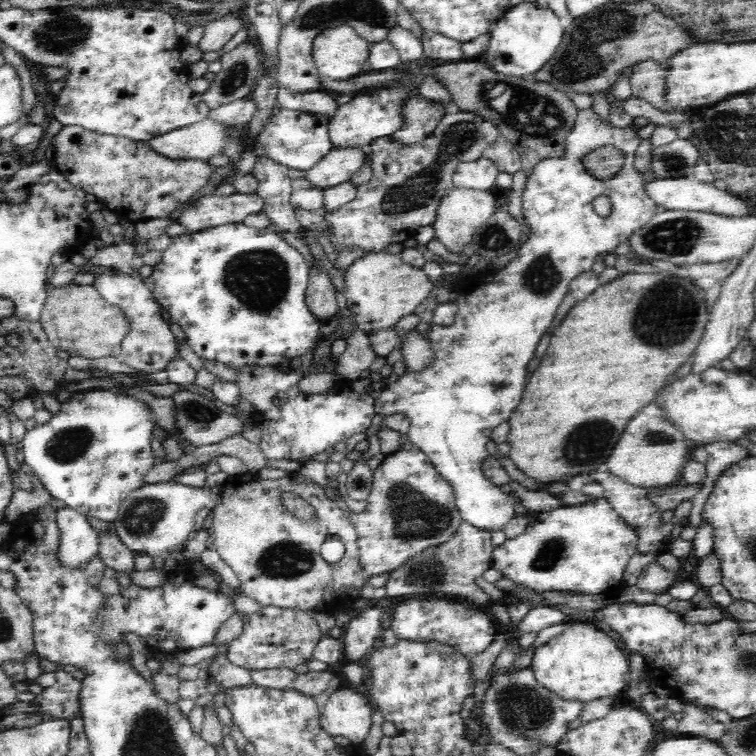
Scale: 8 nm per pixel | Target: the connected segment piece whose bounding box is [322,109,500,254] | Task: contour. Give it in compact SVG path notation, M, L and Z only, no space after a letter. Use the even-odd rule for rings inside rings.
M450 110L438 122L434 131L426 140L415 146L398 147L389 137L380 137L372 141L368 147L373 153L373 173L370 179L360 183L356 198L331 211L323 212L323 218L328 223L330 248L334 254L344 250L361 250L368 254L387 252L392 244L408 245L419 227L432 225L436 218L437 202L450 188L453 168L460 162L473 162L483 157L484 152L500 136L500 127L495 120L483 118L470 110Z

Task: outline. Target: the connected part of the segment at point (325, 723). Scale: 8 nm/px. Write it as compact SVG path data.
M343 683L336 690L330 687L318 698L318 704L317 724L326 734L348 738L353 747L364 741L372 724L372 713L366 706L366 701L364 701L360 691L346 683Z

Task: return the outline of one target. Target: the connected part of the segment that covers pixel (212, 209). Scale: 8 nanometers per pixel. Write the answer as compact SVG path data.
M198 189L190 198L180 204L180 208L178 206L180 214L176 216L176 220L173 220L172 224L176 224L188 235L204 233L223 225L244 223L247 216L262 211L264 203L264 199L256 193L234 190L233 193L220 195L216 191L200 192Z

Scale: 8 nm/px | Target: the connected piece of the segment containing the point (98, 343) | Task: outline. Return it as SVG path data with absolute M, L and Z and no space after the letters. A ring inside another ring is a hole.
M74 282L51 287L41 306L37 324L41 326L53 348L91 359L113 356L114 350L127 332L123 312L118 306L106 302L96 285Z

